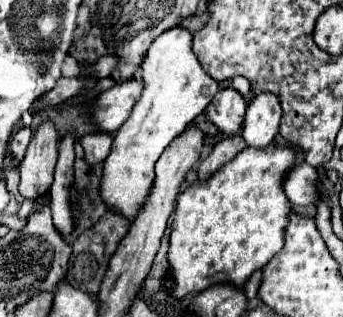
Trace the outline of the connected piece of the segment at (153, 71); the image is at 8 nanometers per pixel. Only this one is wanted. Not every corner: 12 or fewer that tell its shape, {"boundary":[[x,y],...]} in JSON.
{"boundary":[[176,27],[148,49],[100,197],[130,223],[154,165],[218,91]]}

